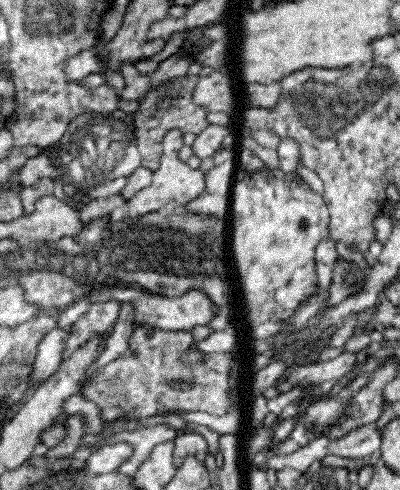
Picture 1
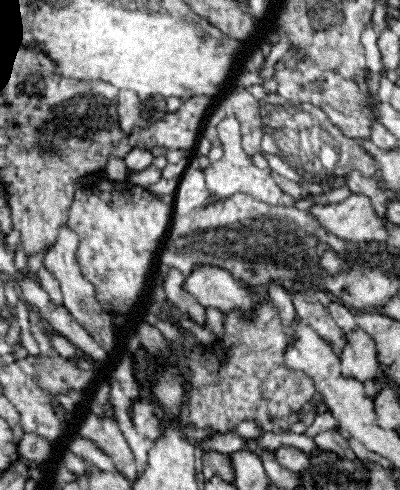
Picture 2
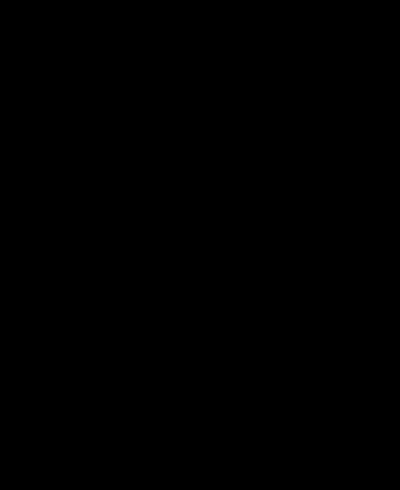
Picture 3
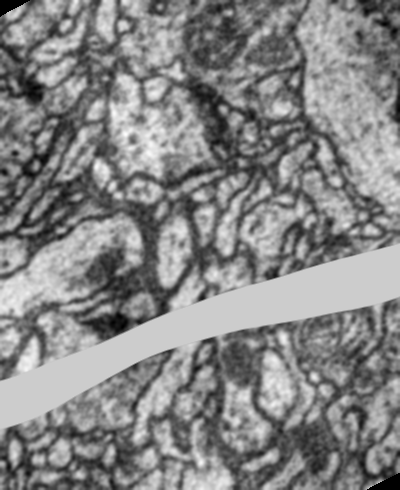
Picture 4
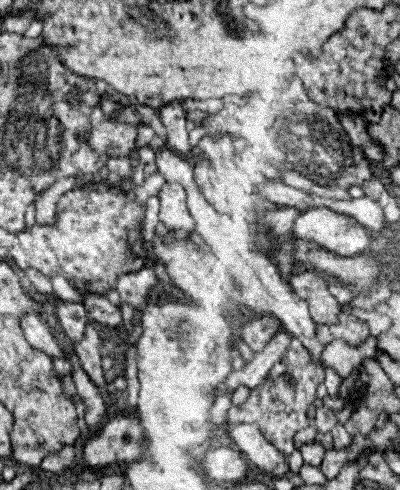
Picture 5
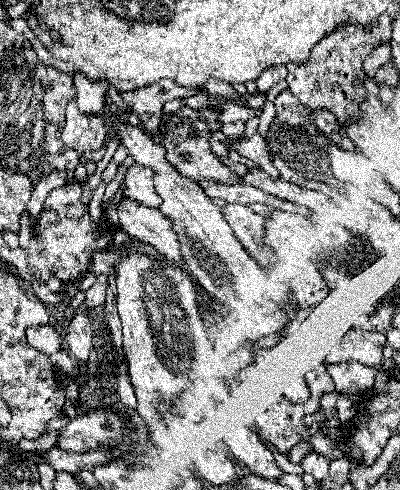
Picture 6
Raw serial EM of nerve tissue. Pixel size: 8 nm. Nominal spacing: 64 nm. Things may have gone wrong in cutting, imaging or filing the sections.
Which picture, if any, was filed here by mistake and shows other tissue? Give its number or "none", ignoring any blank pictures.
none

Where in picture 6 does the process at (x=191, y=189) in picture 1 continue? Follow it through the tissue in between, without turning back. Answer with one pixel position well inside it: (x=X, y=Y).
(x=185, y=139)

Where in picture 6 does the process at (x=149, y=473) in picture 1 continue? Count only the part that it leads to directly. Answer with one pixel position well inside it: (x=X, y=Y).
(x=246, y=446)

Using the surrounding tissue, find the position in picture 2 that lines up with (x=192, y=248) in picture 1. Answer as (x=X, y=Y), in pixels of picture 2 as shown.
(x=221, y=235)

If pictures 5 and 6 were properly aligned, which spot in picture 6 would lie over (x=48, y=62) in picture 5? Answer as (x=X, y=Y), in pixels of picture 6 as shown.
(x=26, y=52)

